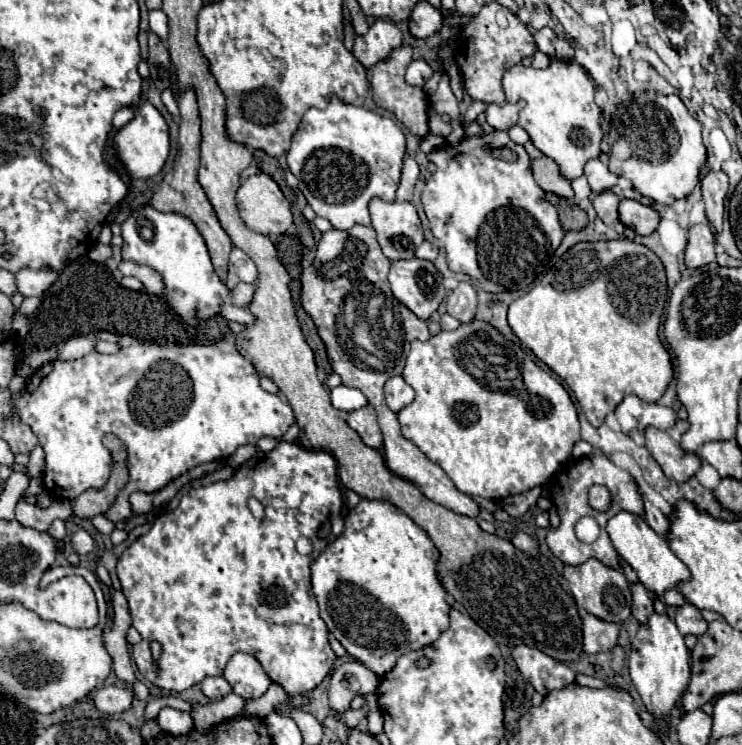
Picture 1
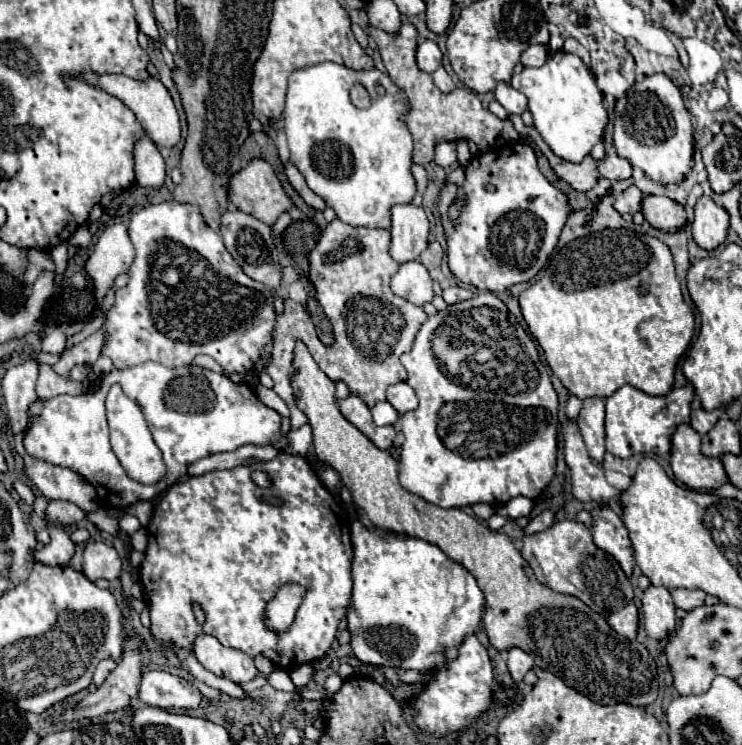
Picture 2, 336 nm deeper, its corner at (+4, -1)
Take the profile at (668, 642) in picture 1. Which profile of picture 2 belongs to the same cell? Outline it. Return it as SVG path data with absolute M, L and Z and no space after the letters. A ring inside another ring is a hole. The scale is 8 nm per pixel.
M650 585L642 595L642 609L648 635L658 641L668 639L676 629L676 613L670 591L666 587Z

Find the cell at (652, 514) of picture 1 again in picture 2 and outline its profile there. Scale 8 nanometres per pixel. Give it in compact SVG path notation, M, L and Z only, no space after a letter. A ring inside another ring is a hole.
M600 397L584 399L576 423L582 431L590 457L600 463L606 453L604 449L604 401Z

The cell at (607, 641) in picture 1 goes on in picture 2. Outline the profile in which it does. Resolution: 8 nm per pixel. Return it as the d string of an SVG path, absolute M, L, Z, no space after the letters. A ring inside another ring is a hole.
M634 603L626 605L624 609L612 613L608 617L608 623L612 625L612 629L628 639L636 639L638 633L638 607Z

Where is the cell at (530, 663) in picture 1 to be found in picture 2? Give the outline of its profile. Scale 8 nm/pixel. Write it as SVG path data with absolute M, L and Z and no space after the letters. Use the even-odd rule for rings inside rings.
M512 647L508 651L506 665L508 665L508 671L510 671L512 679L514 681L522 681L522 677L534 667L534 659L532 659L530 653L526 653L526 651L518 649L518 647Z

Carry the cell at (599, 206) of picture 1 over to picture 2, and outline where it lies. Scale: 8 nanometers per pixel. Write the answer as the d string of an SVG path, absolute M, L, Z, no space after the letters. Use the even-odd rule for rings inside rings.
M632 185L632 187L628 187L628 189L616 199L614 207L616 207L618 213L632 213L632 215L634 215L634 213L640 211L642 199L644 199L644 193L642 193L636 185Z

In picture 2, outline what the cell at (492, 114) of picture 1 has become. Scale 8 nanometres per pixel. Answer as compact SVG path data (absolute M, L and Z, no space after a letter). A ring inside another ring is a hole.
M498 83L498 87L494 89L496 99L500 101L500 105L510 113L510 115L522 115L528 107L528 99L524 93L516 91L512 85L508 83Z

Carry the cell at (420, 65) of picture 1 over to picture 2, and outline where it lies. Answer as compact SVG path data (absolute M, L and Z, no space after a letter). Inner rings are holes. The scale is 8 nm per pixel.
M422 41L418 45L418 67L426 73L434 73L442 65L442 51L436 41Z

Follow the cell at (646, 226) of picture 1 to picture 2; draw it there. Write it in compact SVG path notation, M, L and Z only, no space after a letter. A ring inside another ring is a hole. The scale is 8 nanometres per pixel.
M658 195L644 197L642 213L652 227L666 231L666 233L678 231L688 223L684 205L680 205L678 201L670 197L658 197Z

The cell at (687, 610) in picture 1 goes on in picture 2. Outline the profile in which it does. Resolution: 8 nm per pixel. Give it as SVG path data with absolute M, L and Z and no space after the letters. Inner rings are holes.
M672 589L674 605L684 611L692 611L696 607L702 607L704 597L706 597L706 593L702 589Z

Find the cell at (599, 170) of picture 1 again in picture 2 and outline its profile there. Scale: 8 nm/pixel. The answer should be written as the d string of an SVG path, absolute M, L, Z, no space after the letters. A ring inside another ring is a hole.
M606 155L600 165L598 165L598 171L602 177L606 179L616 179L616 181L622 181L622 179L628 179L632 175L632 165L628 159L622 159L618 155Z

